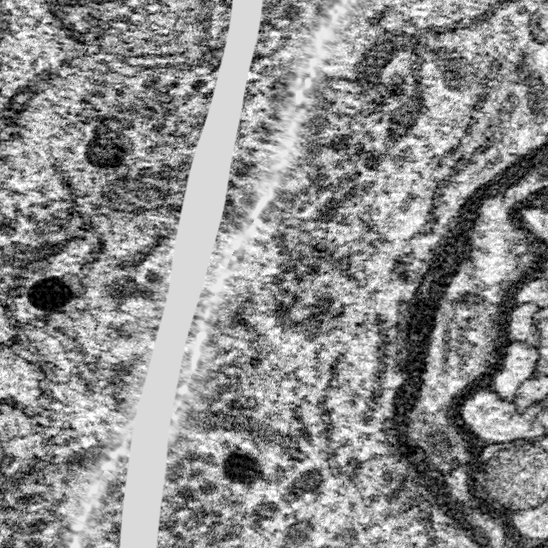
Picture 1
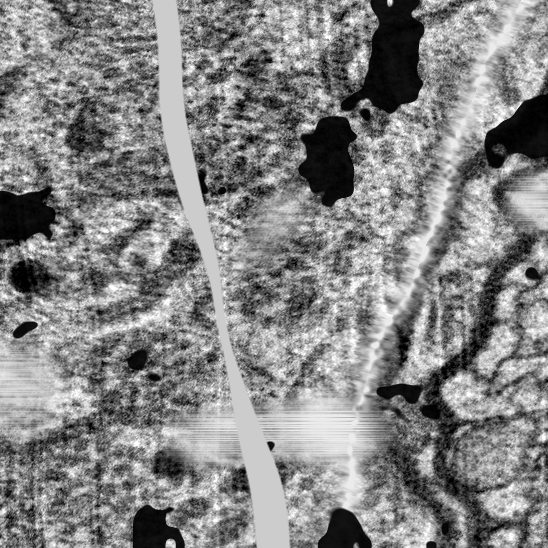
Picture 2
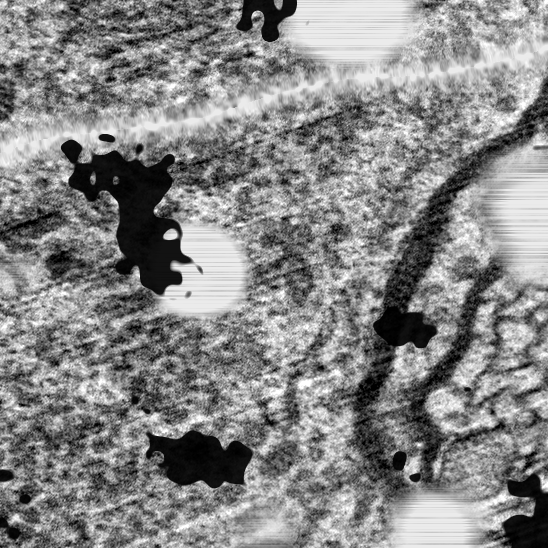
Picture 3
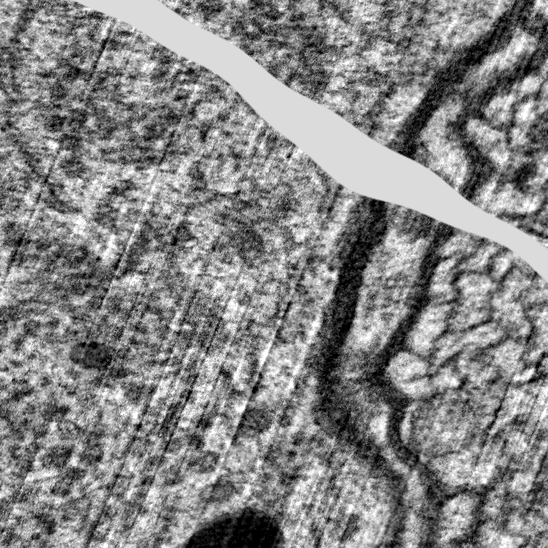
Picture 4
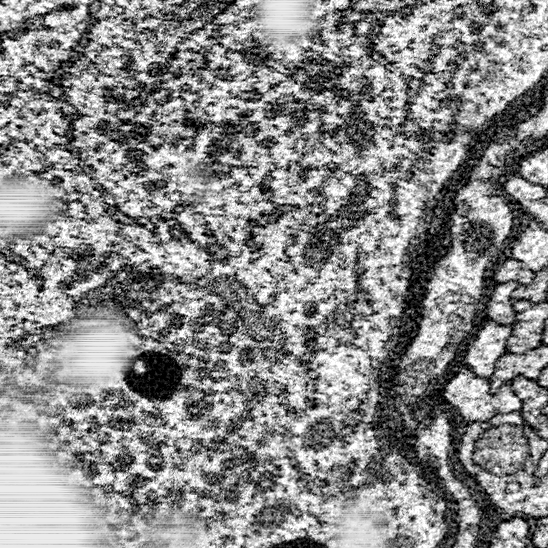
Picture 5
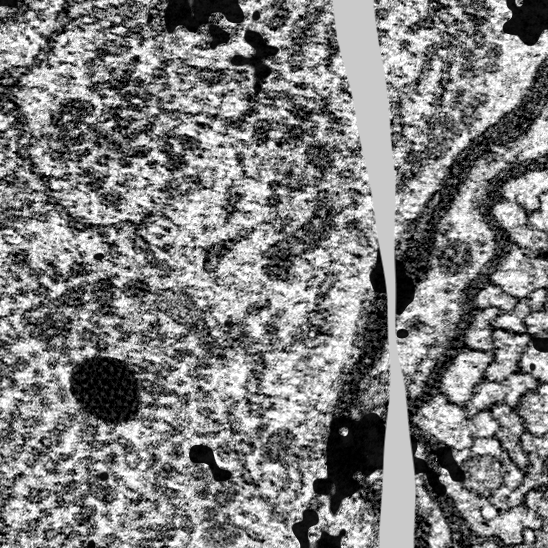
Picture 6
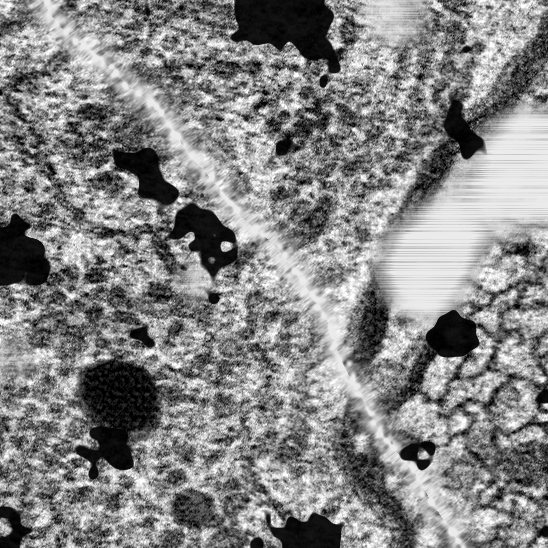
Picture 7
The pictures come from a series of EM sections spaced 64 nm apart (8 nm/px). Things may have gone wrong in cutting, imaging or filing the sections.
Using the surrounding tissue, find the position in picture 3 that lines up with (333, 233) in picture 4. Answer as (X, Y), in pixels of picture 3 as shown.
(381, 260)

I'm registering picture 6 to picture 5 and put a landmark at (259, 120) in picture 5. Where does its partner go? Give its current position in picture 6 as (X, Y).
(218, 135)

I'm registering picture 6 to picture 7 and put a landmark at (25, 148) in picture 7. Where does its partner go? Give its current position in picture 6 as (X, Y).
(6, 142)

